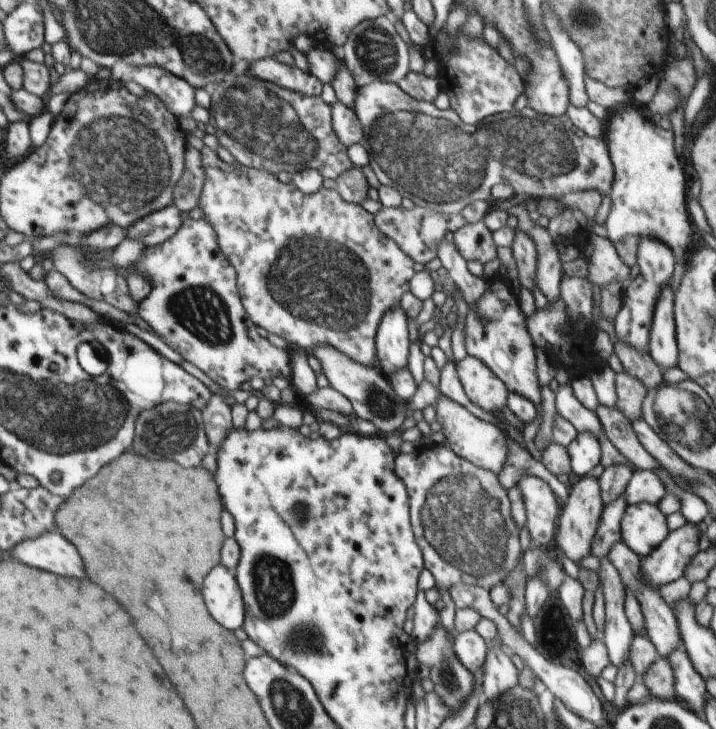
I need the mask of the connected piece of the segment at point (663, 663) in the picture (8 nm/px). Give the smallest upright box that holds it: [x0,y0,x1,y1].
[640,658,676,700]

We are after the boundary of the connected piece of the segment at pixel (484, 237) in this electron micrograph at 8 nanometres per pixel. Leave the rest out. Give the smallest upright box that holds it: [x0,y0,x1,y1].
[454,220,497,264]

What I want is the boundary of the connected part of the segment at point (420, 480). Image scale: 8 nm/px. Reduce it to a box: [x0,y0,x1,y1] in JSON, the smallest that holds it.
[394,442,519,591]

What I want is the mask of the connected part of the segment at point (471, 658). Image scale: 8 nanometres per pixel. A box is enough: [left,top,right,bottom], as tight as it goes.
[453,629,488,676]

